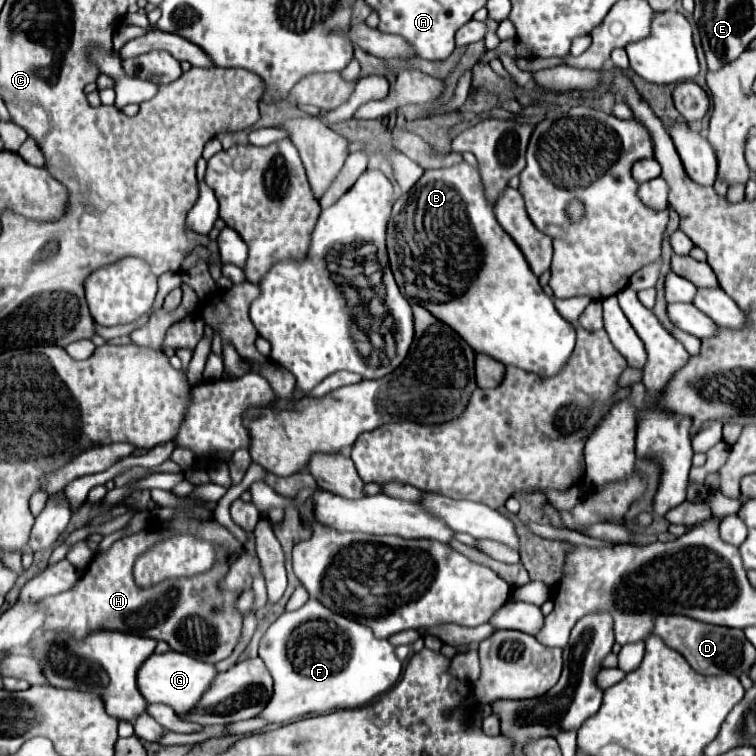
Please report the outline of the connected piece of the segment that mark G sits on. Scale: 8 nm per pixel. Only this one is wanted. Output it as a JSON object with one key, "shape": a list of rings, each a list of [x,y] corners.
{"shape":[[[168,651],[162,655],[154,653],[138,669],[138,689],[148,703],[164,703],[170,705],[176,713],[186,713],[200,701],[202,693],[210,687],[216,673],[218,671],[214,669],[214,665],[192,659],[178,651]]]}

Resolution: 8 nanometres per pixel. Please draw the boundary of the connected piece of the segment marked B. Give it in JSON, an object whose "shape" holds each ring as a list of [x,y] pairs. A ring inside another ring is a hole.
{"shape":[[[460,163],[460,165],[454,165],[454,167],[448,167],[448,169],[430,169],[430,171],[424,171],[424,175],[418,179],[418,185],[414,185],[408,195],[404,197],[402,201],[402,195],[394,201],[392,205],[392,213],[390,213],[390,219],[388,219],[388,225],[386,225],[386,247],[388,247],[388,259],[390,259],[390,267],[392,267],[392,273],[396,277],[396,283],[402,291],[402,295],[406,297],[406,301],[410,305],[414,305],[414,299],[426,307],[436,319],[440,319],[442,323],[446,323],[450,329],[454,329],[470,347],[474,347],[476,353],[484,353],[484,355],[490,355],[494,357],[496,361],[504,363],[504,365],[514,365],[514,367],[520,367],[524,371],[532,371],[532,373],[538,373],[538,375],[556,375],[568,361],[570,353],[574,351],[574,341],[576,341],[576,331],[574,331],[574,325],[568,323],[566,319],[560,317],[560,313],[556,311],[554,307],[554,301],[544,295],[538,279],[534,277],[534,273],[530,271],[522,251],[518,249],[518,245],[512,241],[512,237],[498,225],[496,217],[494,217],[494,211],[490,209],[486,197],[484,197],[484,187],[480,183],[480,175],[476,169],[472,169],[468,163]]]}

